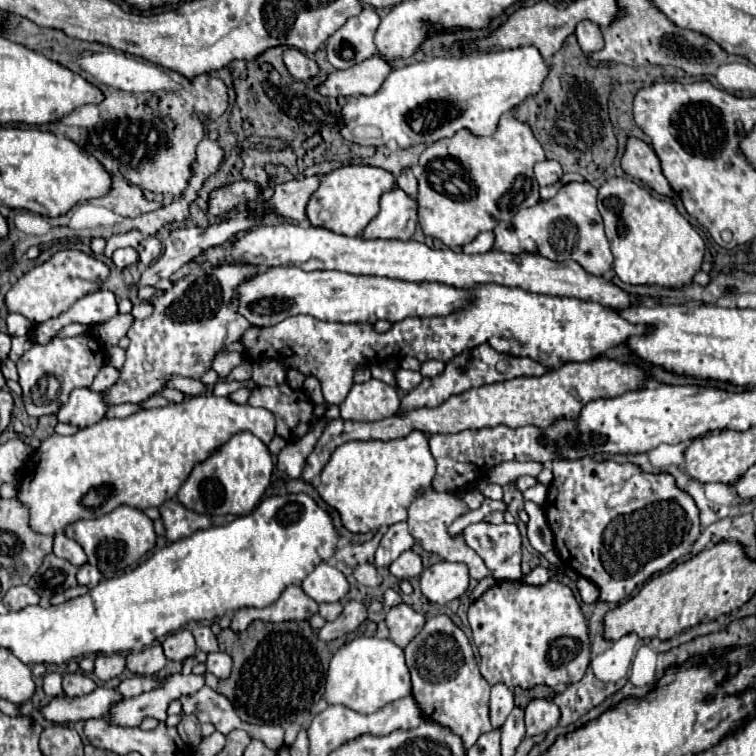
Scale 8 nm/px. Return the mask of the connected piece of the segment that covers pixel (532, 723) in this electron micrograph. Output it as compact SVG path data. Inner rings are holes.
M535 698L525 708L525 724L527 724L527 736L545 734L559 722L559 708L553 704L553 700L547 698Z

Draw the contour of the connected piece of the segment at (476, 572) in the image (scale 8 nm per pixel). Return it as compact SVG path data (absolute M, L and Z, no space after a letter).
M427 490L419 498L415 498L415 502L411 504L407 524L409 524L411 536L419 540L419 544L423 546L425 552L437 554L441 560L447 560L447 562L465 562L469 568L471 578L480 581L489 576L489 568L485 566L485 562L478 556L477 552L473 552L473 548L469 548L465 544L463 536L451 536L449 530L447 530L453 524L453 520L463 516L467 510L469 508L461 498L455 498L449 492Z

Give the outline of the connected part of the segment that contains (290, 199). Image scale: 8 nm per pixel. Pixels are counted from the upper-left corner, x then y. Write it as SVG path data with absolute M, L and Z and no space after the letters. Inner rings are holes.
M309 176L309 178L297 178L291 182L279 184L267 208L277 216L285 216L307 226L309 220L305 214L305 206L311 194L319 188L319 182L321 182L321 176Z

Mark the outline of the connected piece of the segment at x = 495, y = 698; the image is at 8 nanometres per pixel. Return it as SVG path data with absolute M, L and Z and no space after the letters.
M505 684L491 686L491 724L493 728L501 728L513 708L515 708L513 690Z

